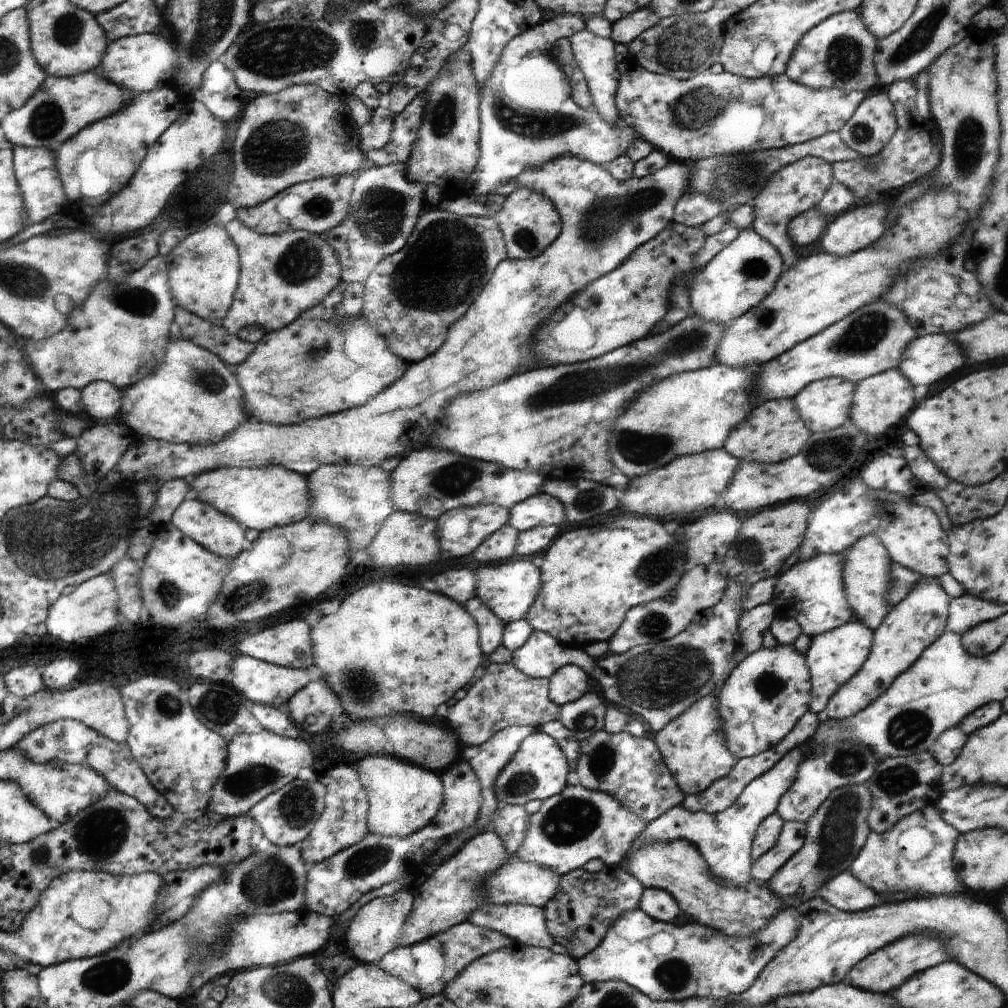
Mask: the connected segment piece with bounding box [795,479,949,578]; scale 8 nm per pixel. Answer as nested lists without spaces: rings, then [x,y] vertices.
[[[858,479],[836,490],[826,498],[816,512],[812,512],[812,524],[808,524],[808,540],[800,548],[795,561],[810,561],[817,555],[834,555],[846,551],[863,537],[876,536],[887,549],[891,562],[920,574],[921,577],[942,577],[946,575],[948,536],[942,530],[938,516],[924,506],[908,503],[901,495],[885,489],[872,489]]]

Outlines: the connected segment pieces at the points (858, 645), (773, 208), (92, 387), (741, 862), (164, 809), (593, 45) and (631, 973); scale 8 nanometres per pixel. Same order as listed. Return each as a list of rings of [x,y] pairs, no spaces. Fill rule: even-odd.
[[[863,622],[847,623],[832,631],[812,636],[805,657],[810,668],[812,685],[814,685],[810,705],[810,711],[814,715],[817,716],[820,712],[826,710],[840,688],[848,684],[856,676],[858,670],[863,668],[862,664],[865,664],[869,659],[870,646],[873,646],[872,630],[868,630]]]
[[[806,156],[793,164],[788,164],[767,181],[763,191],[757,195],[752,203],[755,213],[753,226],[760,237],[766,238],[779,250],[788,267],[799,261],[800,256],[792,250],[790,234],[787,228],[797,215],[814,209],[823,199],[833,180],[832,166],[826,160]]]
[[[107,381],[92,382],[83,391],[83,402],[87,416],[96,422],[118,420],[123,408],[122,390]]]
[[[808,745],[789,753],[771,771],[757,778],[727,810],[719,814],[709,814],[703,811],[691,812],[682,805],[673,807],[648,823],[636,841],[642,846],[688,840],[698,848],[703,860],[707,862],[708,870],[721,881],[720,884],[730,887],[748,885],[753,879],[751,848],[754,846],[756,832],[768,816],[778,812],[779,801],[796,780],[799,763],[806,750]]]
[[[65,719],[51,723],[38,731],[32,732],[18,747],[23,750],[25,755],[40,763],[57,761],[95,769],[98,773],[102,773],[116,790],[140,800],[154,816],[166,819],[174,812],[174,808],[166,800],[166,796],[163,796],[152,785],[139,761],[136,760],[128,742],[120,743],[111,740],[81,721]]]
[[[587,29],[574,34],[570,39],[574,50],[574,66],[583,73],[587,85],[590,86],[591,100],[595,110],[603,117],[604,121],[615,124],[619,118],[616,110],[616,86],[619,86],[619,70],[616,70],[616,56],[614,56],[614,42],[611,39],[595,36]]]
[[[784,907],[763,930],[748,937],[733,937],[695,922],[664,923],[647,916],[638,908],[618,918],[602,943],[578,960],[579,973],[582,974],[584,983],[621,981],[654,1001],[684,1001],[697,997],[711,999],[715,1004],[719,1004],[724,1002],[725,998],[736,997],[751,988],[771,960],[789,943],[794,942],[800,926],[795,910]]]

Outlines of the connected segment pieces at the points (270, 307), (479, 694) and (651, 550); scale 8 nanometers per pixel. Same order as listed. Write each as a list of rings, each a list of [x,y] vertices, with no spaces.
[[[239,219],[227,228],[239,246],[243,272],[235,304],[224,325],[234,335],[252,325],[266,332],[288,327],[305,311],[327,299],[342,282],[338,260],[324,236],[298,230],[266,235],[247,228]]]
[[[513,662],[489,664],[486,674],[467,690],[466,696],[450,706],[448,720],[460,741],[468,747],[487,743],[496,732],[507,727],[530,726],[542,728],[549,721],[559,719],[562,708],[550,698],[550,681],[541,677],[530,677],[519,672]]]
[[[598,526],[594,528],[574,528],[574,530],[562,532],[560,536],[557,536],[553,544],[542,552],[537,560],[540,572],[544,572],[544,592],[540,594],[540,600],[535,601],[536,608],[532,608],[532,616],[528,616],[527,622],[534,631],[547,633],[560,642],[562,646],[582,650],[594,642],[600,642],[600,640],[608,643],[622,625],[628,610],[655,599],[664,599],[672,591],[675,591],[686,572],[690,569],[686,540],[683,538],[679,526],[677,526],[677,534],[670,534],[664,526],[658,526],[656,534],[650,536],[648,540],[640,540],[632,530],[620,530],[620,528],[610,528],[610,530],[608,528],[598,528]]]

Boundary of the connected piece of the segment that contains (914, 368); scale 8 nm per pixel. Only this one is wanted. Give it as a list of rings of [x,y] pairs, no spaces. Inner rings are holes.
[[[954,335],[916,336],[903,352],[897,370],[911,382],[912,387],[930,386],[960,370],[964,364],[962,350]]]

